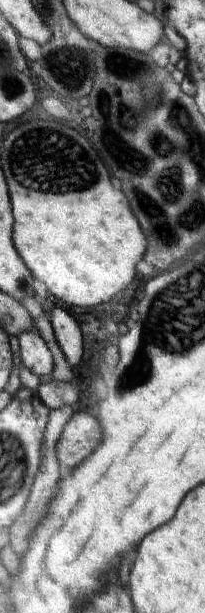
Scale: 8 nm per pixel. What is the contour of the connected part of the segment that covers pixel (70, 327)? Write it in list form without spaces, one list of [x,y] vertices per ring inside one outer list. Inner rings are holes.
[[[54,308],[50,311],[50,314],[50,322],[59,349],[61,349],[63,357],[65,357],[65,361],[72,369],[75,369],[75,365],[79,365],[79,361],[83,357],[83,339],[81,339],[79,325],[62,308]]]

